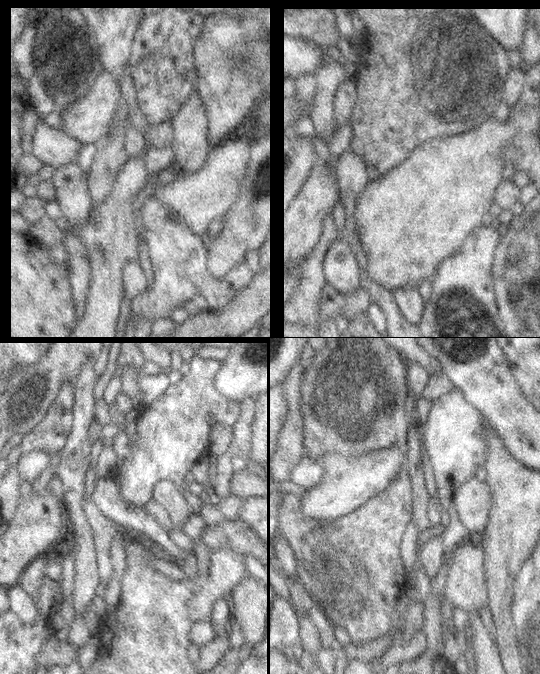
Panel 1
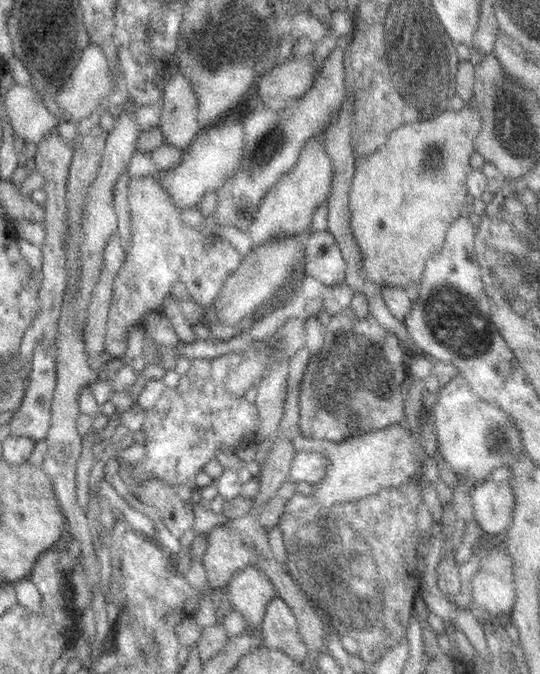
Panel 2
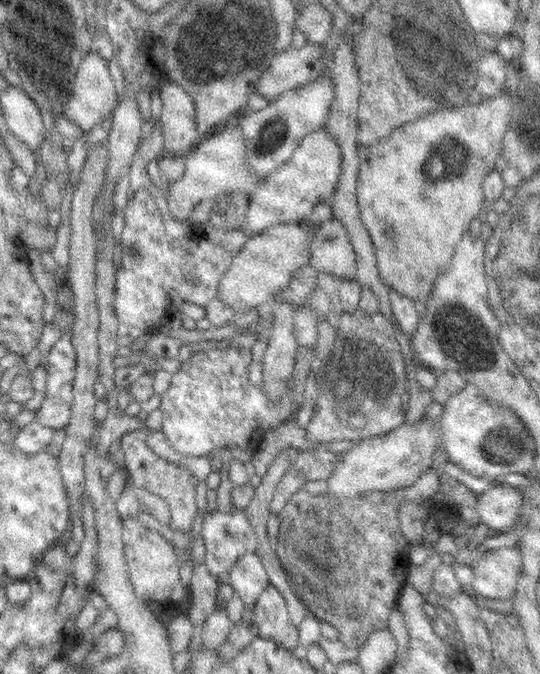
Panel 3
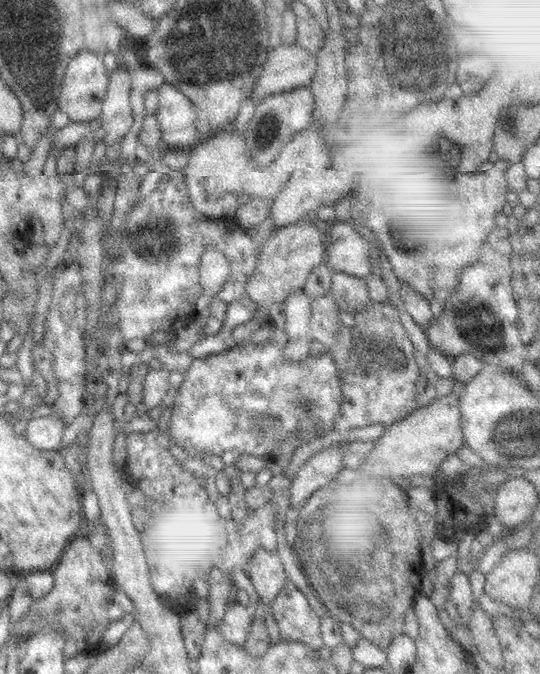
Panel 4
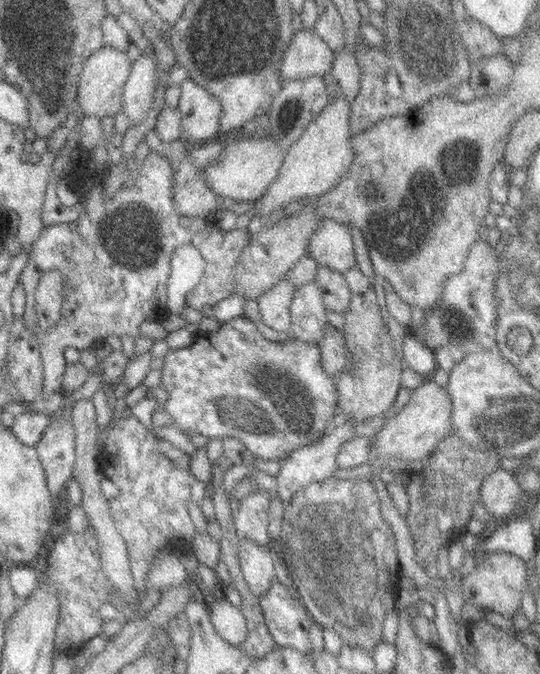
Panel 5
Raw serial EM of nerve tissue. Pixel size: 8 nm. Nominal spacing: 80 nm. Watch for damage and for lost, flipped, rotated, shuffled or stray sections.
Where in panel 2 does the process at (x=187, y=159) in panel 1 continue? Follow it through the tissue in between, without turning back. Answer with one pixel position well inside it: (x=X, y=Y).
(x=177, y=124)

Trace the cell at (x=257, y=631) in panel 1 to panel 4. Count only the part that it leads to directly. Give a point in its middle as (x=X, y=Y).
(x=264, y=572)

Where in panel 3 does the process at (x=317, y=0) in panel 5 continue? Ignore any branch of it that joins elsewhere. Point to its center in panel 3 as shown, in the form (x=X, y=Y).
(x=313, y=21)

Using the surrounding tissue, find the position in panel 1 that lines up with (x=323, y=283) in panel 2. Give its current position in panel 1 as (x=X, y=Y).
(x=339, y=287)

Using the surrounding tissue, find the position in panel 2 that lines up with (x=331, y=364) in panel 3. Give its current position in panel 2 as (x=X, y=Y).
(x=325, y=360)

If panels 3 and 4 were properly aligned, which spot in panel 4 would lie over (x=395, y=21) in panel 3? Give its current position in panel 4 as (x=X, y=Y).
(x=379, y=26)

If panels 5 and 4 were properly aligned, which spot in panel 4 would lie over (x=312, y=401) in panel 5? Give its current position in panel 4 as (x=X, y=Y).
(x=329, y=403)

